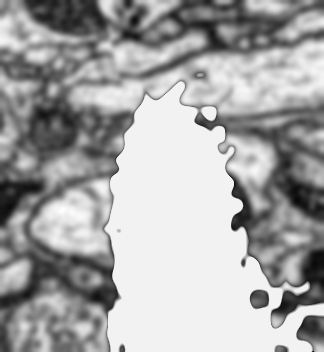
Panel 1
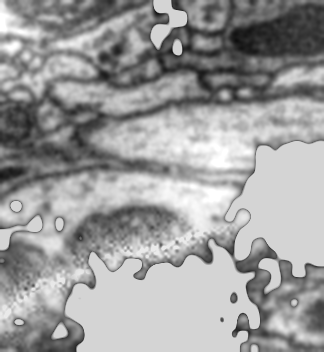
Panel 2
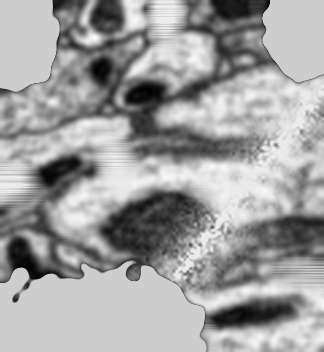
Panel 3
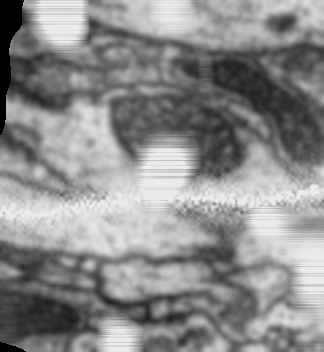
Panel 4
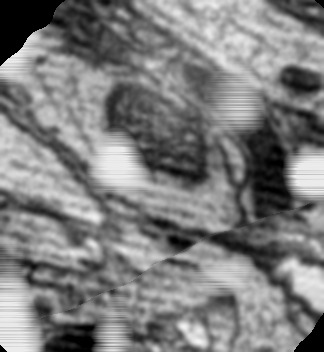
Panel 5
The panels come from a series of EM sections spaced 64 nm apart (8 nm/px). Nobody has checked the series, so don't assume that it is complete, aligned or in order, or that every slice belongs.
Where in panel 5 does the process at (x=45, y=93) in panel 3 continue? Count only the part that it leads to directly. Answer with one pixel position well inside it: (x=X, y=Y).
(x=149, y=287)

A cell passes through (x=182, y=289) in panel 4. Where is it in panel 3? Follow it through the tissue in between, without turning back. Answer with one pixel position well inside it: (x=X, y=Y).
(x=182, y=61)

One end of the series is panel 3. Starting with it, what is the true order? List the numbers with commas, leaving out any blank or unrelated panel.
3, 5, 4, 2, 1

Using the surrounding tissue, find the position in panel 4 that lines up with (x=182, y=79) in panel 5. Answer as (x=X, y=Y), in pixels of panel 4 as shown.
(x=171, y=73)

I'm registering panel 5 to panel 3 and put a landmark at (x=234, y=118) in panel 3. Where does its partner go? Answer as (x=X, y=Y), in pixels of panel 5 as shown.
(x=22, y=152)

